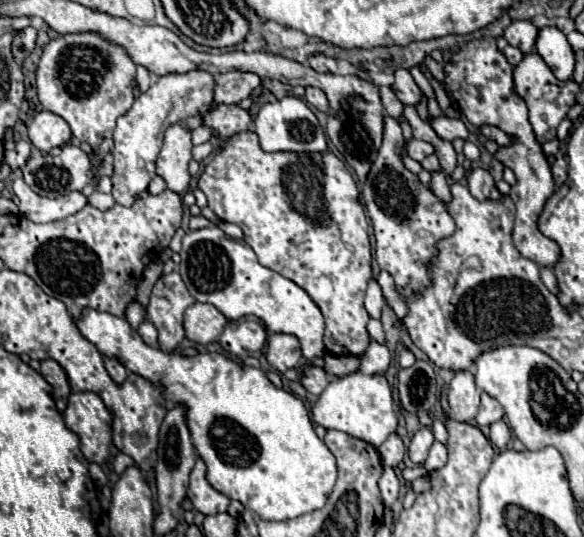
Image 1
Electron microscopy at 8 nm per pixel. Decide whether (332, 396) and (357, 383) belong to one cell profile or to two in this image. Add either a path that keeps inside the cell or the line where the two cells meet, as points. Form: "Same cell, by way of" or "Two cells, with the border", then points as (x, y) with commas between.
Same cell, by way of (346, 383)

